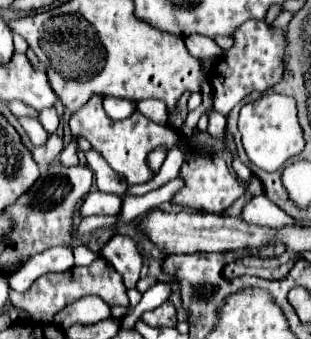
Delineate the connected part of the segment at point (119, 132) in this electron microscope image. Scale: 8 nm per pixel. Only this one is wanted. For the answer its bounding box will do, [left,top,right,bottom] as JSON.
[70,97,180,185]

